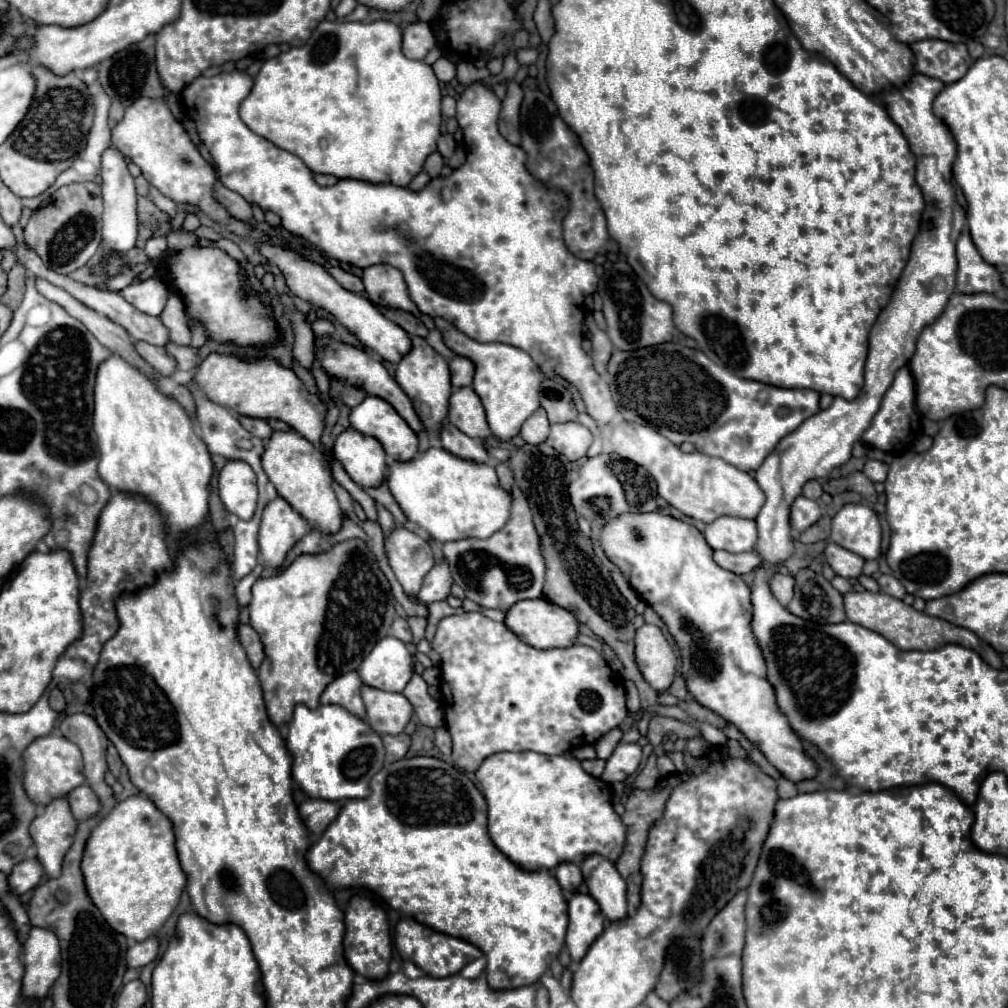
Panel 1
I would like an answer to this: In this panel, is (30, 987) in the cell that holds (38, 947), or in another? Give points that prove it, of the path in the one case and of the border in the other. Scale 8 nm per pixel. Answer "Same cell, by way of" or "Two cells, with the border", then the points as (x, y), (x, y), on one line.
Same cell, by way of (48, 953), (38, 970), (30, 984)

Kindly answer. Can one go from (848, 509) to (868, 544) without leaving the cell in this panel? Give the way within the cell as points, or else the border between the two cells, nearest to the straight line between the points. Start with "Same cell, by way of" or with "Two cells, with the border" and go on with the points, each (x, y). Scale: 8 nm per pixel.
Same cell, by way of (842, 518), (851, 546)

